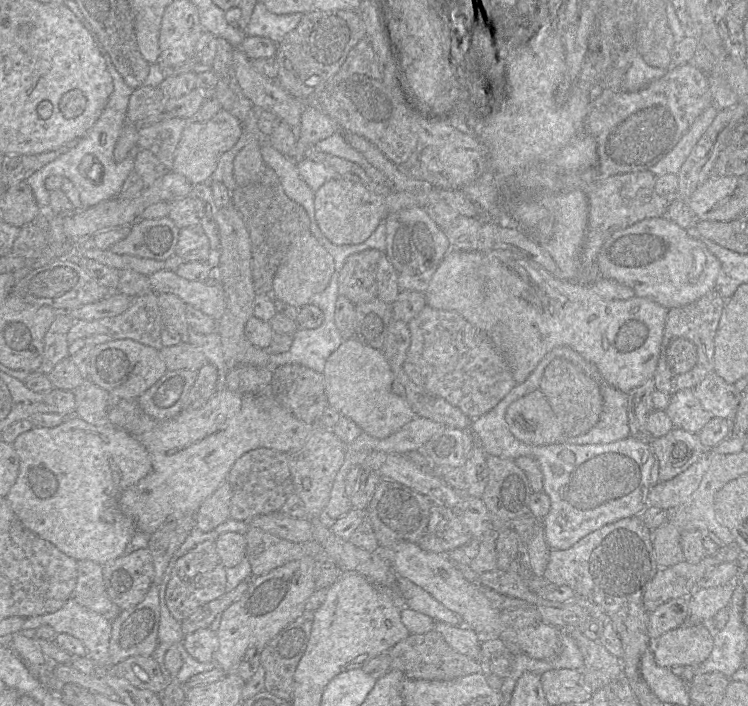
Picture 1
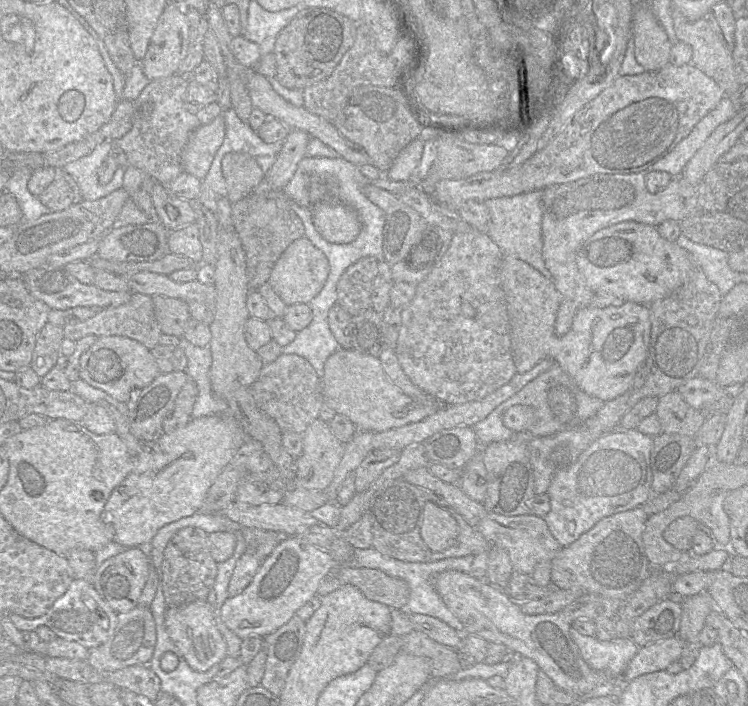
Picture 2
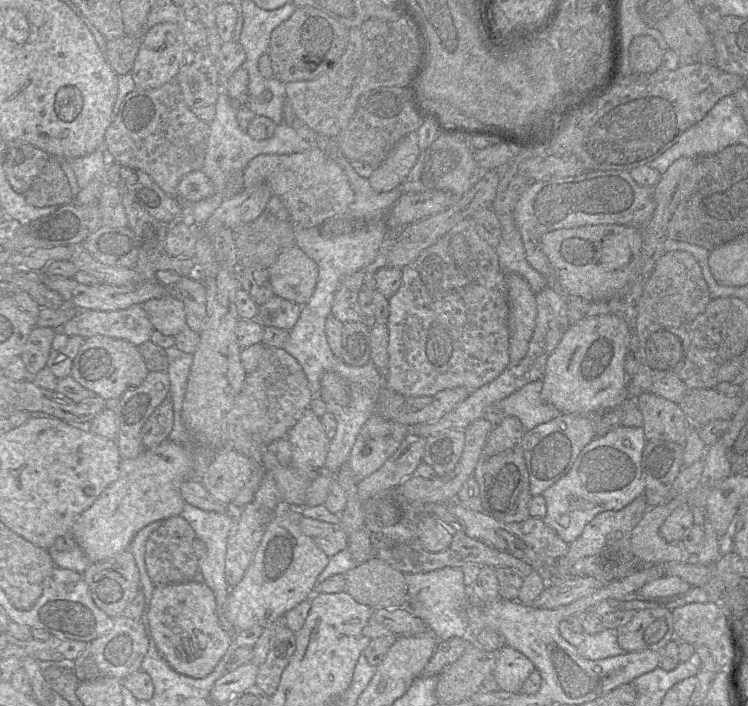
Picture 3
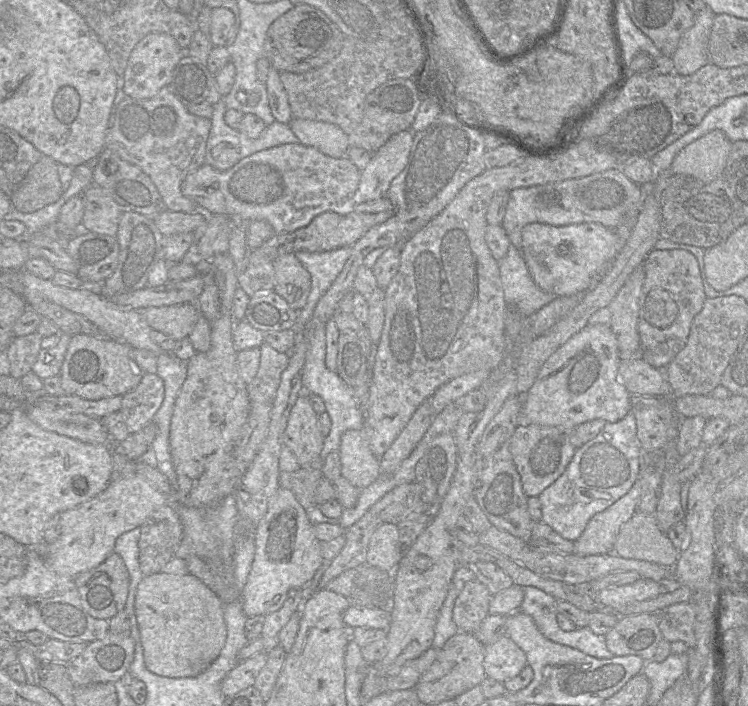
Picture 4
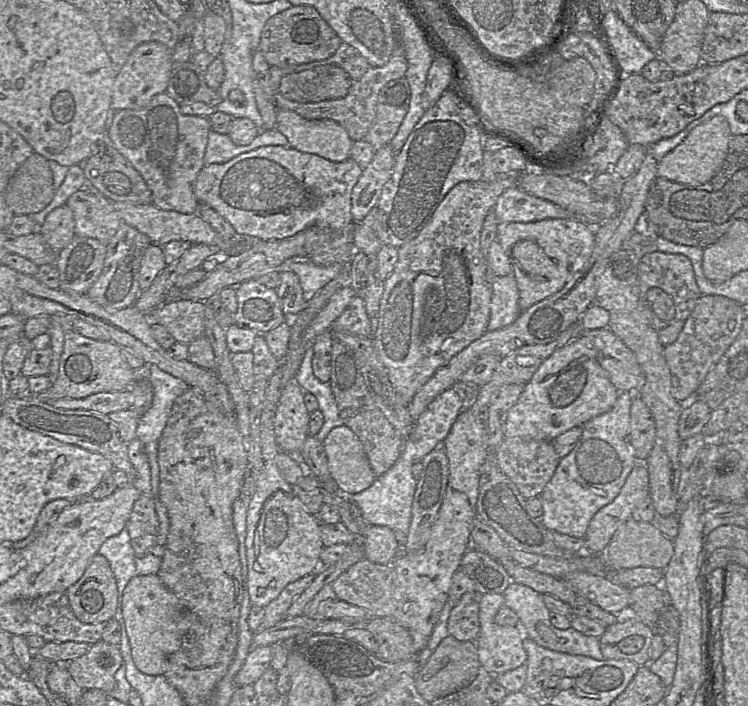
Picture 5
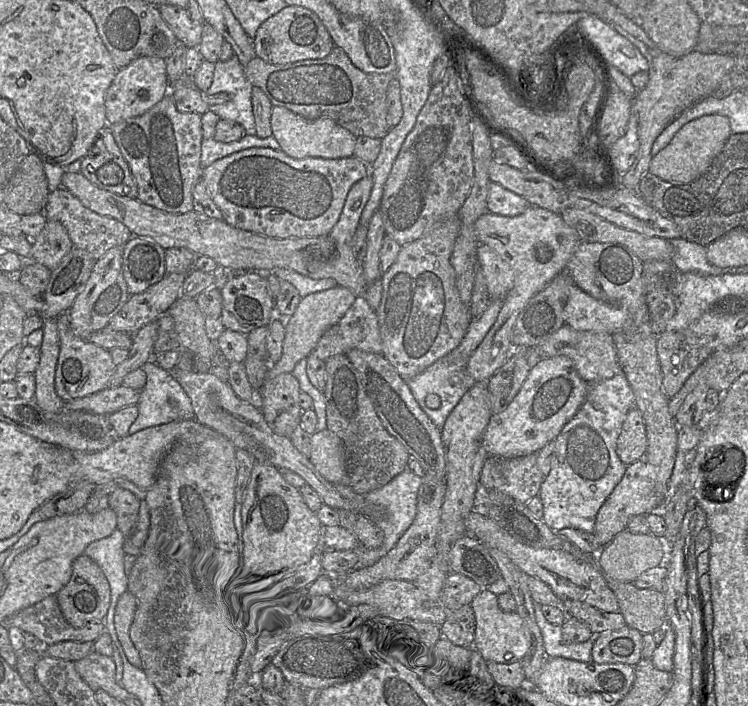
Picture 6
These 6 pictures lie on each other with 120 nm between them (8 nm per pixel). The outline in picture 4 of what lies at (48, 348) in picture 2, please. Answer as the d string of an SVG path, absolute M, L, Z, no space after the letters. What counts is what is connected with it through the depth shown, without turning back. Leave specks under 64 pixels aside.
M36 331L21 337L14 337L7 347L10 362L10 376L21 379L31 372L41 348L42 336Z

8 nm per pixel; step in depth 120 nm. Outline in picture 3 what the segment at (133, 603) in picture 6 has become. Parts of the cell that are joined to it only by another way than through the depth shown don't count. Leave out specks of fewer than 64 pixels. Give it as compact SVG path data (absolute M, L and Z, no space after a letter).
M188 581L155 587L148 622L156 647L169 666L195 679L208 676L231 644L232 637L219 624L214 593L204 582Z

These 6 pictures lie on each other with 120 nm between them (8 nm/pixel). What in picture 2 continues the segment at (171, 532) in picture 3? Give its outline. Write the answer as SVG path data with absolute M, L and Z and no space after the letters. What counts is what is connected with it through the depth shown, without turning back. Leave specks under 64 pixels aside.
M200 528L178 530L168 542L161 565L163 596L167 607L178 607L197 600L207 600L217 575L217 562L208 548L208 534Z

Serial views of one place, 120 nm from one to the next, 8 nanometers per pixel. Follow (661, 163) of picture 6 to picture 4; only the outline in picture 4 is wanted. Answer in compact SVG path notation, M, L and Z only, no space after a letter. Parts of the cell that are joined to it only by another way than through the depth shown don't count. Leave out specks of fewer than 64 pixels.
M713 130L681 149L670 167L678 175L703 182L716 179L725 168L732 142L721 130Z

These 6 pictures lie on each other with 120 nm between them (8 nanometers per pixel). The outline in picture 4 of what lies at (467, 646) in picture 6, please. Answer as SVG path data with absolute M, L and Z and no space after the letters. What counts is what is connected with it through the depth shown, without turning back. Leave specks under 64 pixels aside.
M477 579L468 582L459 593L453 608L453 621L459 632L474 633L489 615L490 594Z

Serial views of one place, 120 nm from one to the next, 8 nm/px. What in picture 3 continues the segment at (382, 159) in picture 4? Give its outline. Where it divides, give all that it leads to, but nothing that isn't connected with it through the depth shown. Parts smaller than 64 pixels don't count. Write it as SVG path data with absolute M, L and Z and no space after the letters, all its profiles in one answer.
M411 132L391 149L377 168L374 168L368 178L371 188L382 193L399 187L415 165L419 154L417 132Z

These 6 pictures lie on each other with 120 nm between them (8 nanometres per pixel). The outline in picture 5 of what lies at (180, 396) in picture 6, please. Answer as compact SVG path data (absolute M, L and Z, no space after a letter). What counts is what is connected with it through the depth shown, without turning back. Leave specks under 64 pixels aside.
M149 364L148 380L153 387L153 400L149 410L139 419L136 438L145 446L151 470L151 490L154 499L158 498L159 464L158 444L169 419L173 403L189 388L183 380L161 370L155 364Z

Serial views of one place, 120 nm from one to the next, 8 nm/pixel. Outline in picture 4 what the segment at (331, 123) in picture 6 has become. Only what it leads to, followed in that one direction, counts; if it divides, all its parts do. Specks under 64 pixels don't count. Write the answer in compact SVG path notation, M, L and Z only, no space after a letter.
M293 118L289 123L299 143L317 148L332 158L343 158L350 148L348 135L337 125Z

